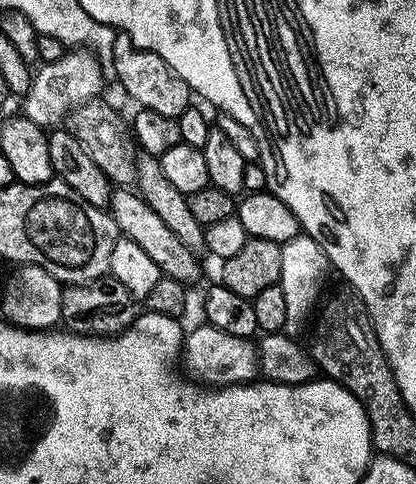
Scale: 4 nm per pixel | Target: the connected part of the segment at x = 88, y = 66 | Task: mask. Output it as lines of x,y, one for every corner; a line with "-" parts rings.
70,50
60,58
60,62
42,64
33,73
30,88
21,101
21,111
32,122
41,128
50,130
61,125
74,109
84,102
95,99
102,88
104,69
93,52
85,50

